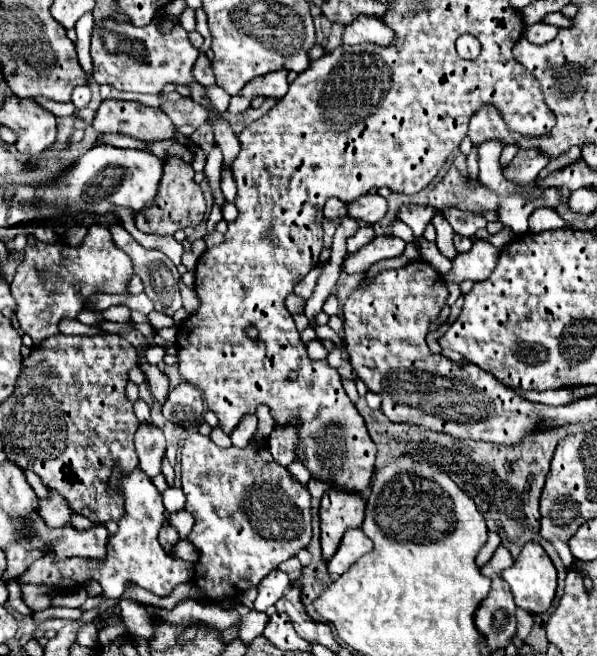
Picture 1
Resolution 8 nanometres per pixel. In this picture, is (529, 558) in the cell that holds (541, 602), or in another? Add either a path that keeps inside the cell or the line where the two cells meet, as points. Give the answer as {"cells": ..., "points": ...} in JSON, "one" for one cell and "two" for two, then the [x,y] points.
{"cells":"one","points":[[538,581]]}

